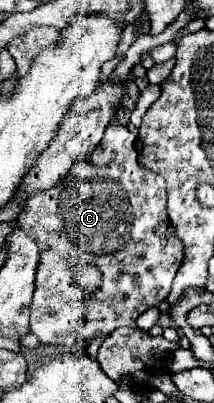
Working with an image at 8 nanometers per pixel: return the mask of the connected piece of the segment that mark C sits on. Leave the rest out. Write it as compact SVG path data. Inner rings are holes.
M112 121L106 127L102 141L96 145L88 161L70 167L64 179L52 189L38 191L26 199L18 223L40 247L40 265L36 271L36 291L30 305L30 331L48 345L78 347L88 343L96 333L110 335L118 327L136 327L136 319L150 307L166 301L178 265L182 263L184 249L170 229L168 245L168 213L166 213L166 181L162 175L146 171L136 153L136 135L122 123ZM94 265L102 273L100 289L84 293L76 283L74 267Z

